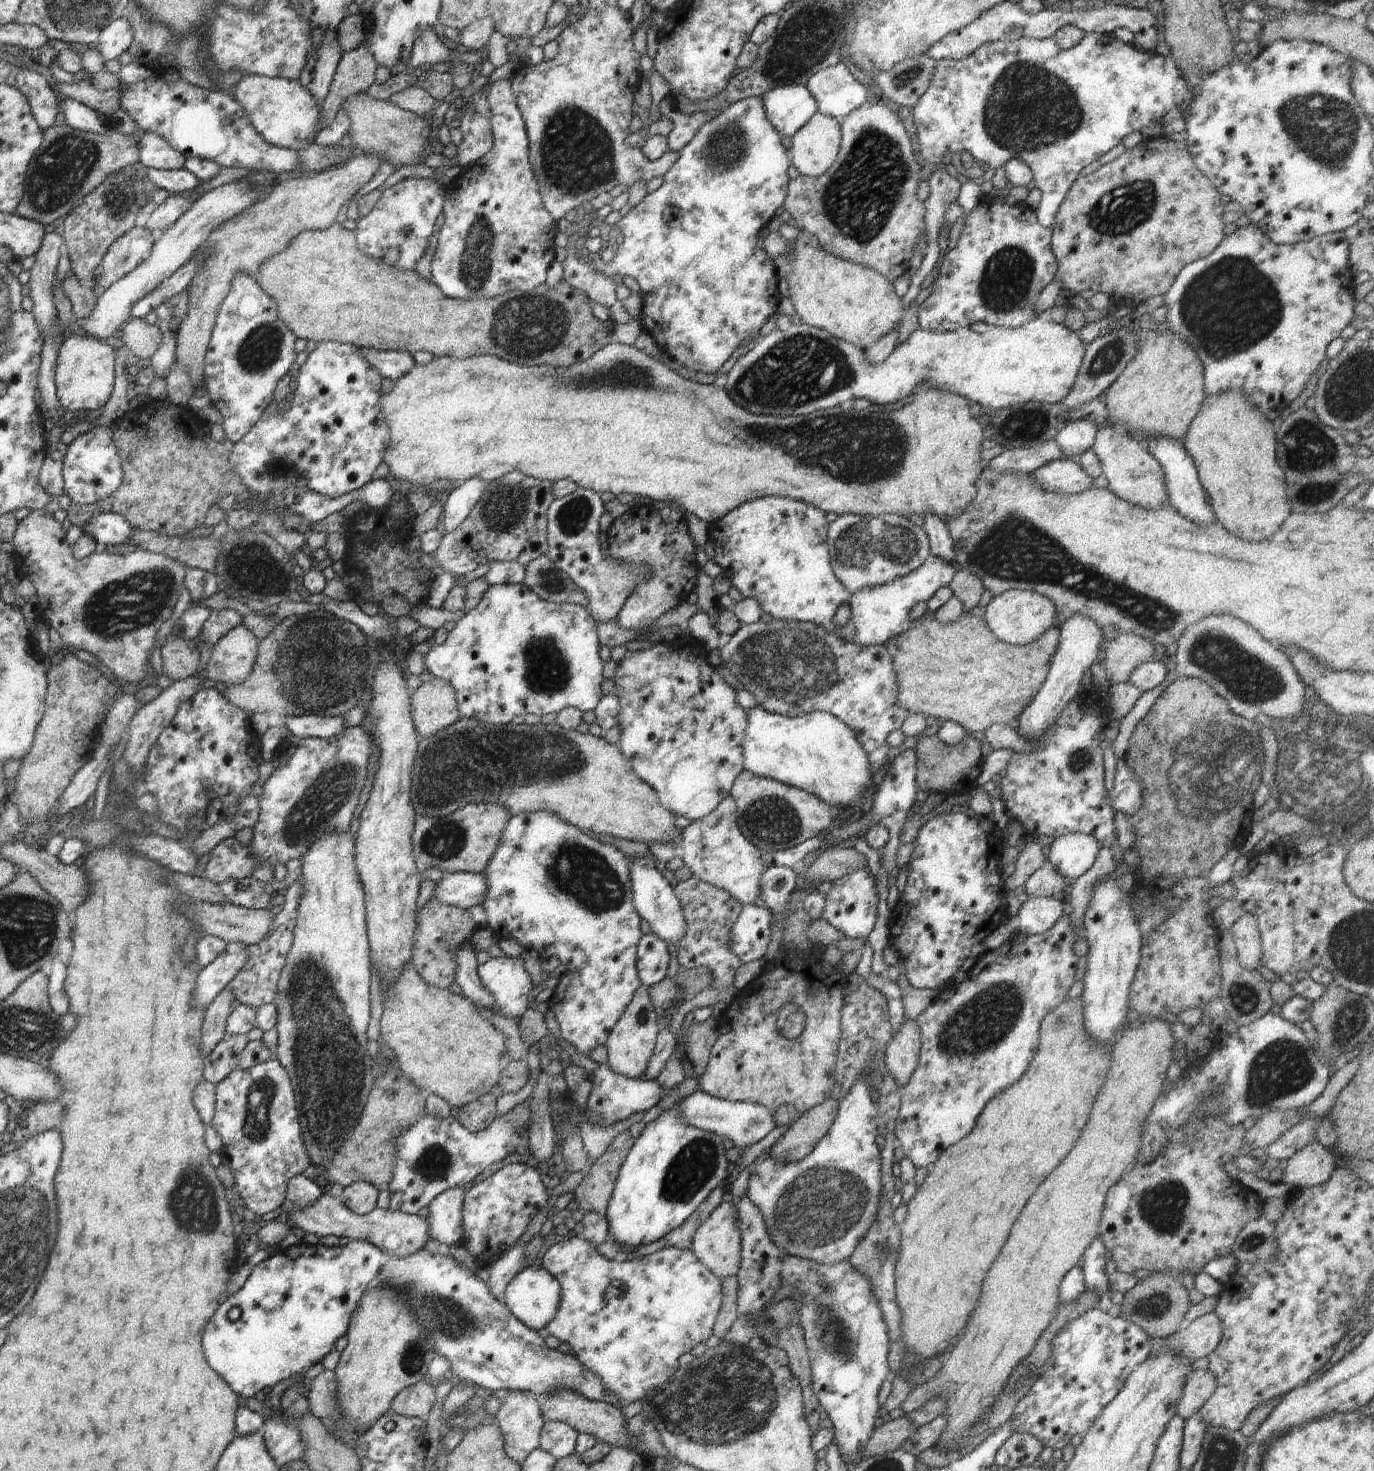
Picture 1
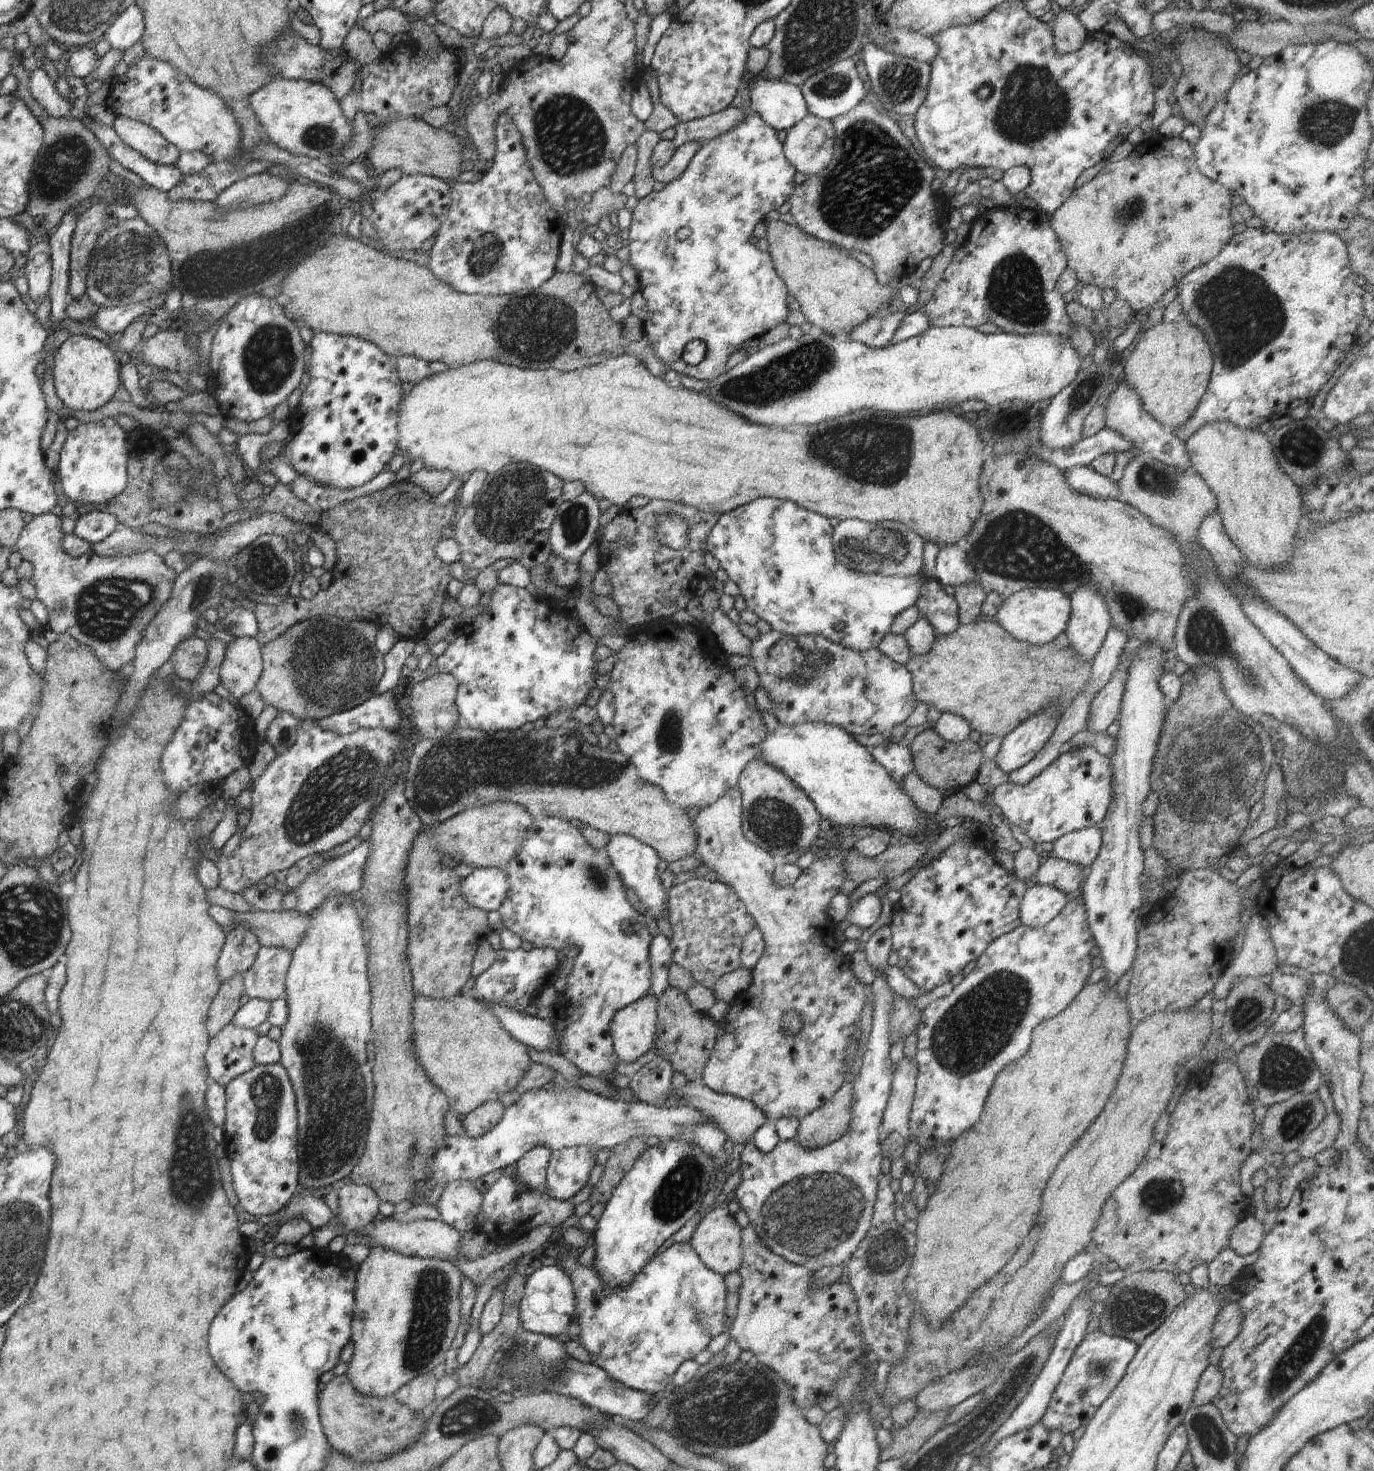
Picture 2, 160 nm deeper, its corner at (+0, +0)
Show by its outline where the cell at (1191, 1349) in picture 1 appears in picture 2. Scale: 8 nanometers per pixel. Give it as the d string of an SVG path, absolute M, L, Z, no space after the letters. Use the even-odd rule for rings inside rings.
M1230 1301L1219 1312L1212 1327L1211 1345L1214 1348L1224 1348L1241 1333L1243 1314L1236 1301Z

